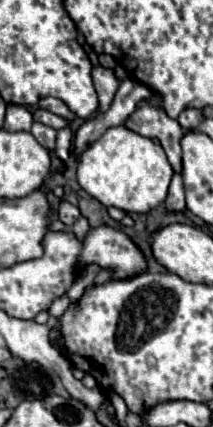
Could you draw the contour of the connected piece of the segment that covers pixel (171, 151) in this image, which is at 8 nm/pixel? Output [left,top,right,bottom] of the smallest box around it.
[124,100,182,172]

